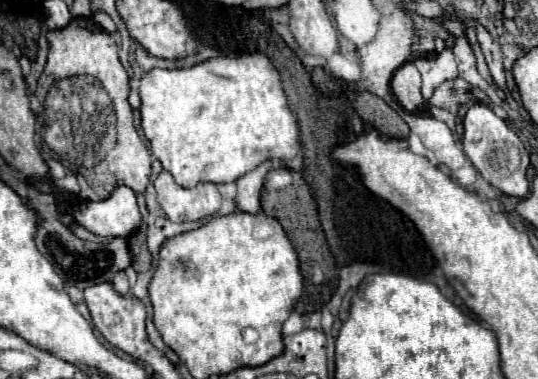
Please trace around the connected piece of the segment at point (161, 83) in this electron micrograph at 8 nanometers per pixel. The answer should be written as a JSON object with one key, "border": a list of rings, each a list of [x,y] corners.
{"border":[[[248,53],[248,55],[240,55],[240,57],[216,57],[216,59],[198,63],[190,69],[176,69],[176,71],[152,69],[150,73],[146,73],[140,79],[140,99],[142,99],[142,105],[140,105],[142,123],[140,125],[142,125],[142,131],[144,131],[146,139],[150,141],[152,155],[162,163],[162,167],[184,189],[196,187],[198,183],[206,183],[206,181],[210,181],[210,183],[230,183],[230,181],[236,181],[240,175],[252,171],[254,167],[258,167],[258,163],[266,161],[266,159],[292,159],[298,153],[298,125],[296,125],[296,121],[294,121],[294,117],[288,109],[286,95],[284,95],[282,83],[280,83],[280,75],[278,75],[276,67],[272,65],[272,61],[264,53]]]}

